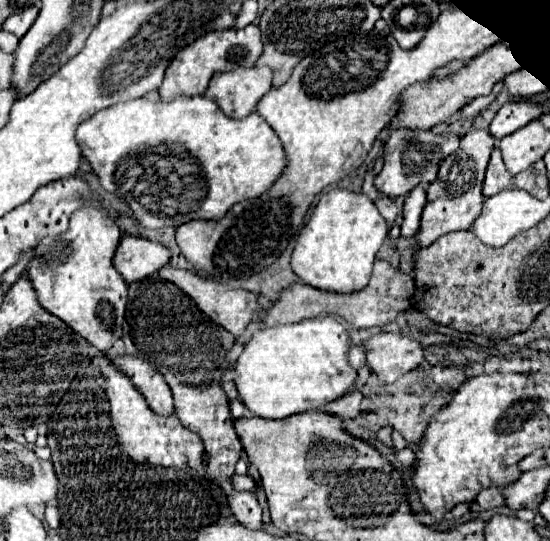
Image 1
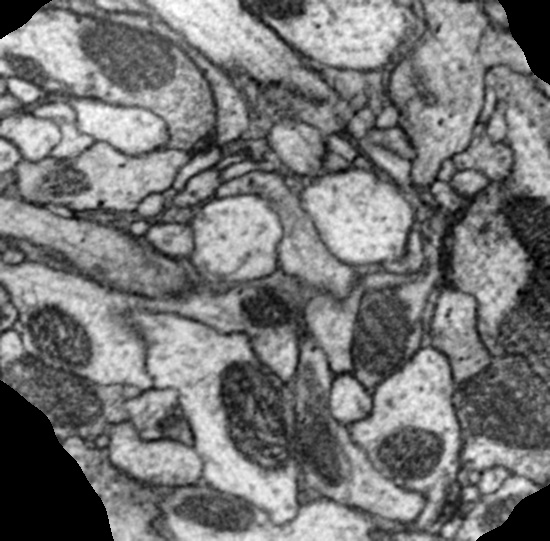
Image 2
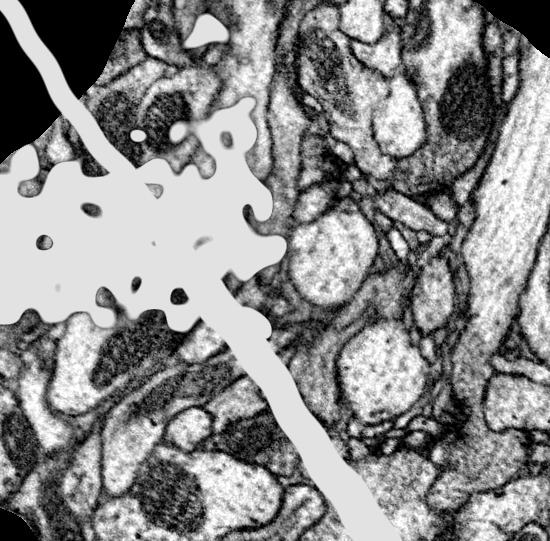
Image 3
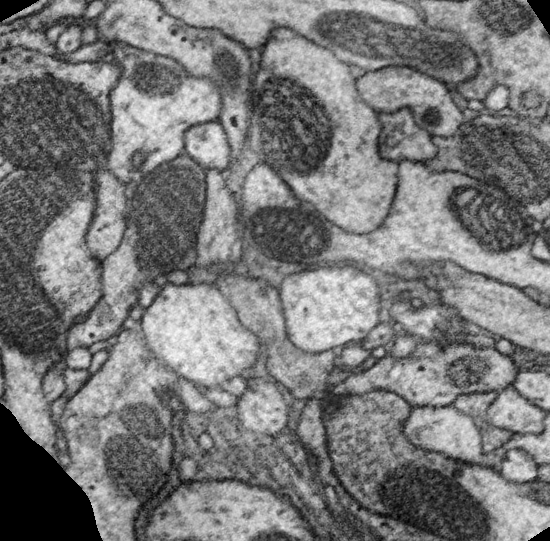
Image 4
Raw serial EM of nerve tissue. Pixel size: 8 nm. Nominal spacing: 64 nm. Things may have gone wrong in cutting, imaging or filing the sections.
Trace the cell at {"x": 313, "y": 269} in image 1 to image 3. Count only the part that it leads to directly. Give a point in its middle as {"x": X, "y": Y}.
{"x": 330, "y": 260}

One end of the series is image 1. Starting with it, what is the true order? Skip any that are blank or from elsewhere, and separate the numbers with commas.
1, 4, 2, 3

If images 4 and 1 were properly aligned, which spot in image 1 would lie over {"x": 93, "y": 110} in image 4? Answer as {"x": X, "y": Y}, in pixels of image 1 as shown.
{"x": 41, "y": 335}

